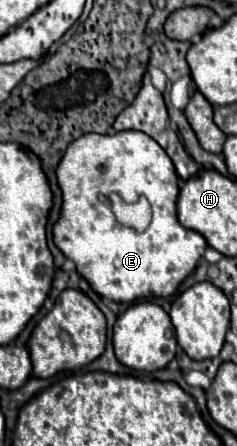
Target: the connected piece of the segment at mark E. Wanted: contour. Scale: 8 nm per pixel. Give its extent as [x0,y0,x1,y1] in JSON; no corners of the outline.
[53,131,207,303]

